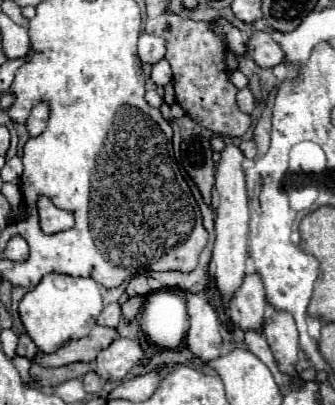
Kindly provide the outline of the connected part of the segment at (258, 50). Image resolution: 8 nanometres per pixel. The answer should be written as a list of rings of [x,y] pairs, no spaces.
[[[257,31],[257,33],[249,35],[245,55],[251,57],[255,61],[255,65],[259,65],[259,67],[275,67],[283,61],[281,47],[265,31]]]

